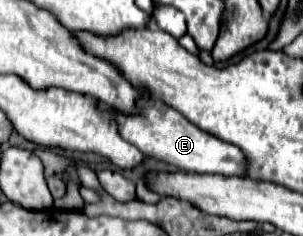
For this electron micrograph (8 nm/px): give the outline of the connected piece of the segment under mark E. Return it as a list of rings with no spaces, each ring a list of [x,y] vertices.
[[[143,100],[139,108],[141,108],[141,114],[135,114],[135,116],[125,116],[117,112],[117,120],[119,120],[121,136],[133,146],[137,146],[143,154],[149,154],[149,158],[163,160],[187,172],[247,178],[249,162],[237,146],[223,142],[213,134],[203,132],[201,128],[191,124],[181,112],[177,112],[175,108],[167,106],[161,100]]]

